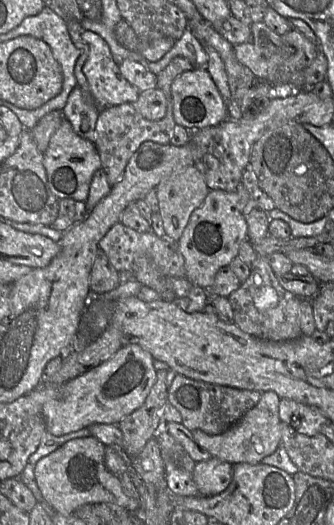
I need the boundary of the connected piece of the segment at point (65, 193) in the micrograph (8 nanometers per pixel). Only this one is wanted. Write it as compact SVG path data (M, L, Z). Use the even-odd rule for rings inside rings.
M64 118L52 135L46 151L43 153L48 185L59 199L73 199L85 203L94 173L102 168L101 159L95 143L77 135L68 120Z

